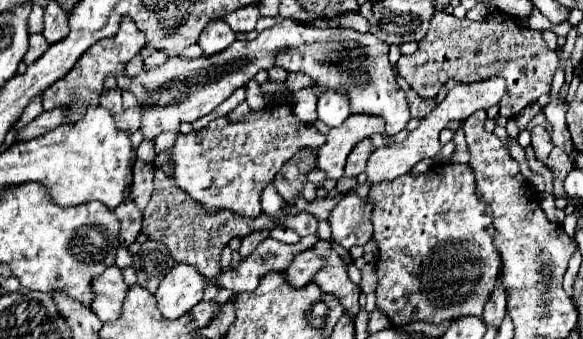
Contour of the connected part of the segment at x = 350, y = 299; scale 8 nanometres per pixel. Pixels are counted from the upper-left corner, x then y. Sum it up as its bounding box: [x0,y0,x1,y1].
[311,239,359,317]

